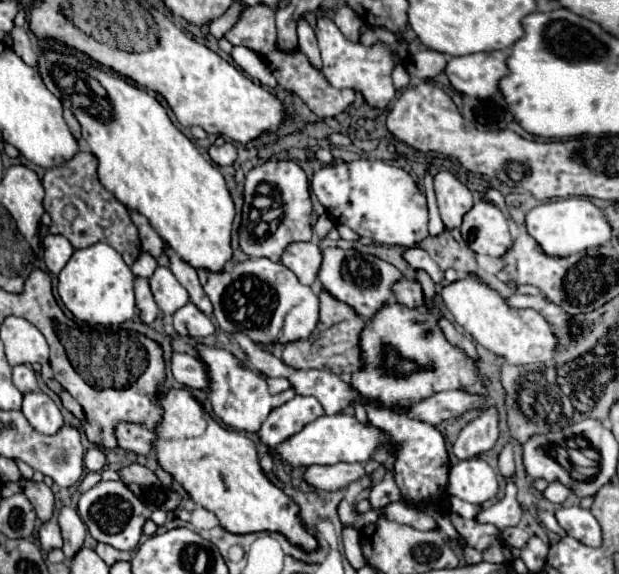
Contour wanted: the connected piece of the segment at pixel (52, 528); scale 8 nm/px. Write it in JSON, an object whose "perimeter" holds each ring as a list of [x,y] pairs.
{"perimeter":[[[49,521],[43,523],[39,529],[39,539],[41,539],[41,547],[49,553],[51,549],[61,549],[63,541],[61,541],[61,529],[57,521]]]}

